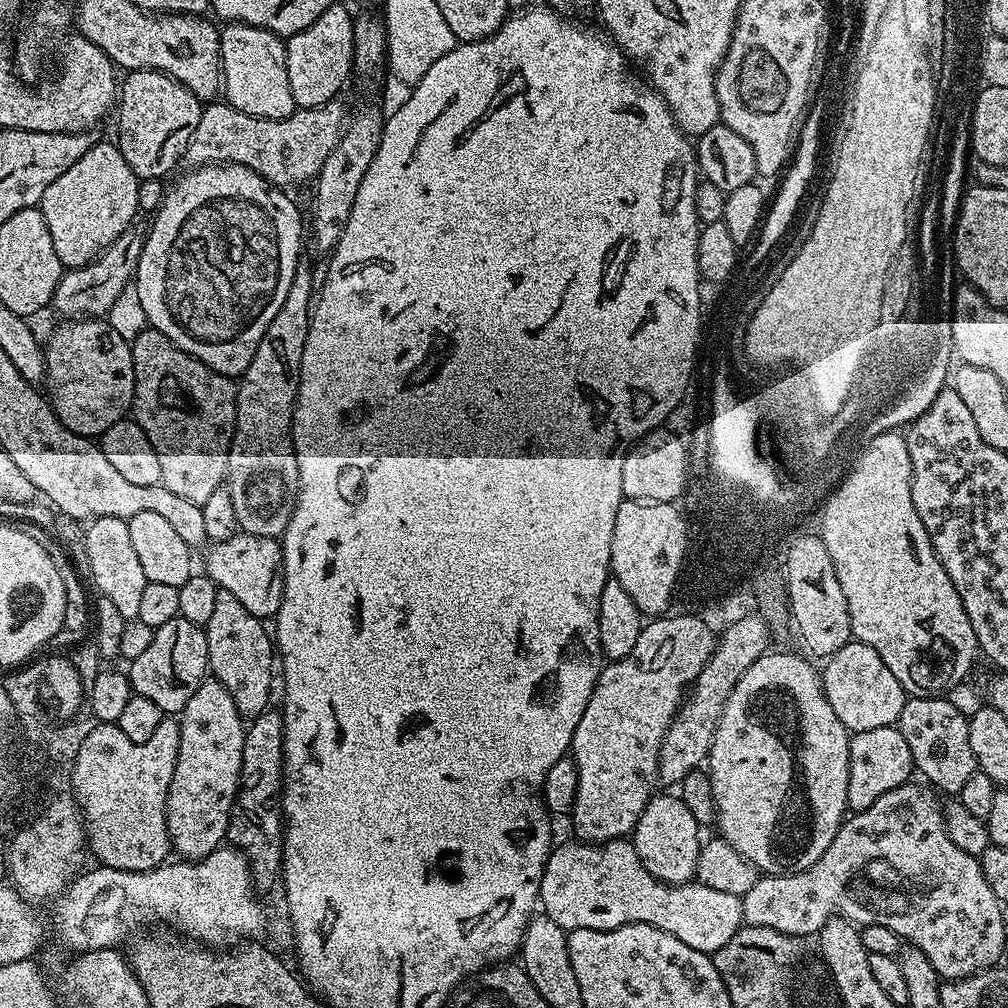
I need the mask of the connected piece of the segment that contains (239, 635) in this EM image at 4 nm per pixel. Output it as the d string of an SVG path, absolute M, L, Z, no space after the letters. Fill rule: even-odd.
M222 592L218 594L214 605L214 615L204 628L208 643L208 671L211 679L222 682L230 698L234 698L234 706L238 706L241 717L261 716L269 711L268 699L272 696L272 652L274 656L274 640L264 629L265 621L261 617L250 614L234 594Z

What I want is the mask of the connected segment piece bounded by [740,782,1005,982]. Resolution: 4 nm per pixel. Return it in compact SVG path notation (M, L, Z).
M909 782L898 786L894 790L882 794L882 798L878 798L878 802L874 802L866 810L849 815L844 823L840 825L838 834L834 838L834 842L830 842L826 854L822 854L822 858L818 858L818 862L814 862L814 866L794 874L782 874L781 876L761 875L754 882L754 886L750 886L750 890L746 890L746 894L740 897L744 924L747 926L766 926L770 930L778 930L787 936L801 938L815 937L822 930L822 926L826 926L826 922L833 918L849 920L851 924L857 926L870 924L886 926L888 929L894 930L894 934L899 936L901 941L911 942L918 950L922 950L922 954L926 954L930 966L934 966L934 970L940 975L941 981L944 982L961 980L967 976L973 976L976 972L985 972L987 968L997 967L1003 961L1000 959L1004 956L1005 909L994 894L994 890L990 890L990 882L986 882L986 878L982 874L979 859L970 855L966 850L954 846L948 828L944 824L942 804L936 801L937 793L923 783L920 783L921 785L916 783Z

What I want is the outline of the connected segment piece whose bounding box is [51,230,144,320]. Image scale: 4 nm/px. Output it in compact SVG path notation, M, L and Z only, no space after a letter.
M129 230L89 264L67 269L60 277L56 293L52 295L51 307L57 308L61 317L74 320L107 317L110 306L118 302L118 294L122 294L122 290L133 283L143 245L144 236L136 233L136 230Z

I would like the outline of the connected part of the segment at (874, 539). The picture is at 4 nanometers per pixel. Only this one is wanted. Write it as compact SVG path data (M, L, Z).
M899 431L880 434L870 441L853 459L850 467L843 476L843 480L832 489L830 495L823 501L824 513L820 516L818 534L826 542L826 550L830 550L830 562L834 562L834 574L838 574L838 582L842 585L842 594L846 594L846 610L850 610L850 626L855 639L866 646L874 646L878 650L878 658L890 666L890 674L898 678L905 693L909 697L944 698L949 695L955 684L960 684L972 672L976 664L976 656L980 652L980 643L976 640L974 626L970 626L970 618L966 618L966 610L962 610L962 598L958 598L958 590L954 590L954 582L950 582L950 574L938 562L934 554L934 546L930 542L930 534L926 534L926 526L922 526L922 518L918 518L918 510L914 510L912 497L912 467L910 466L910 450L906 446L904 436Z

